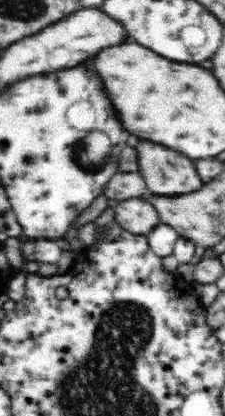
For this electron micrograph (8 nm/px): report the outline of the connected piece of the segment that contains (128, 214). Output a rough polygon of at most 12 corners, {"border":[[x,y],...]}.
{"border":[[148,195],[120,200],[118,222],[147,235],[160,224]]}

